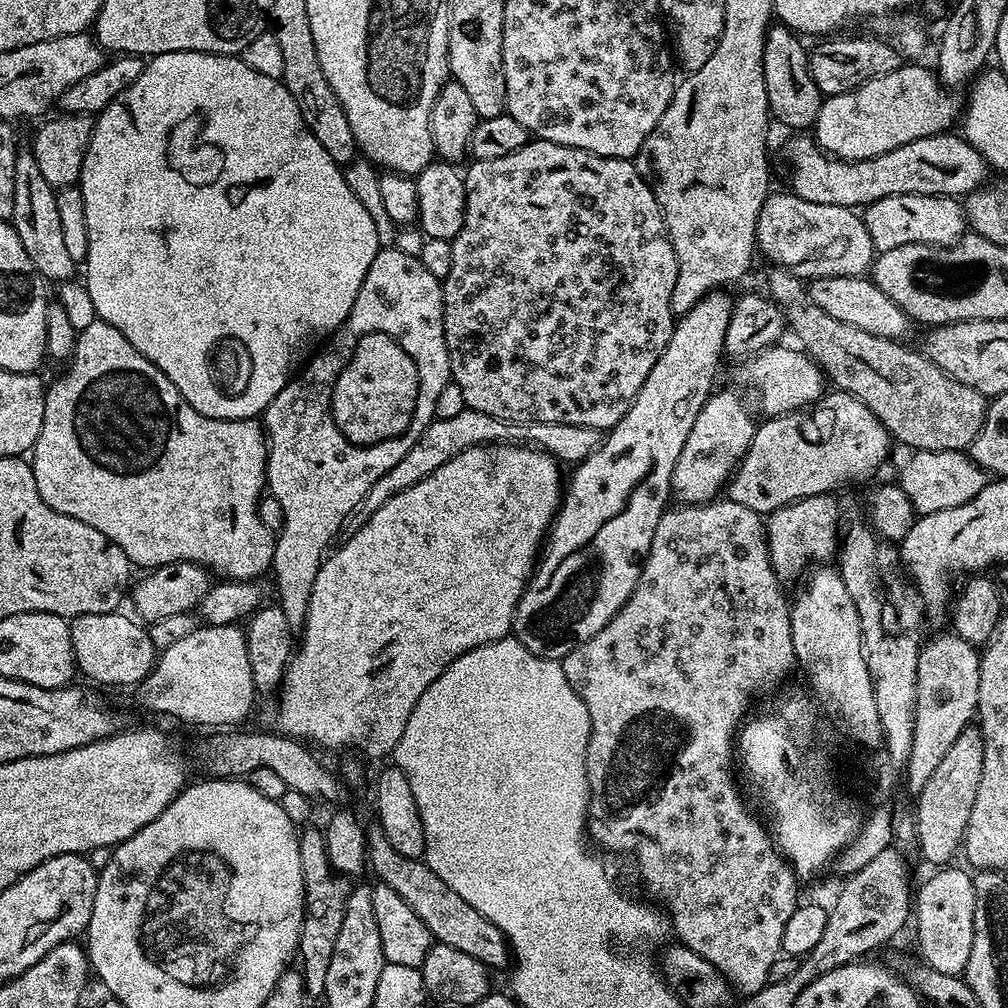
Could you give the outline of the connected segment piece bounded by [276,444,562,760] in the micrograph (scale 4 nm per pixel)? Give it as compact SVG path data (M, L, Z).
M479 444L476 448L462 450L462 454L458 454L458 458L450 458L450 462L446 462L446 466L438 466L438 470L434 470L434 474L426 474L426 478L422 478L422 482L414 482L414 486L410 486L410 490L402 490L402 494L394 494L394 498L390 498L390 502L386 502L386 506L374 510L371 518L357 532L351 533L347 537L349 540L340 549L337 547L321 563L320 569L318 570L318 578L314 578L314 594L310 594L310 610L306 610L304 630L299 633L298 647L295 649L292 659L288 661L288 672L284 676L283 684L278 689L280 705L276 708L276 724L280 728L277 729L283 735L295 738L301 742L311 742L313 745L315 745L314 743L321 744L324 748L348 748L353 744L361 752L361 754L359 753L361 757L369 756L372 760L378 759L379 756L391 757L395 753L398 742L402 738L402 730L406 730L406 722L410 718L410 714L414 710L418 698L422 698L422 694L426 694L426 690L431 684L462 654L466 654L483 644L489 644L495 640L503 640L512 632L512 619L516 613L520 596L524 593L526 585L528 585L528 579L532 577L532 573L538 563L538 557L542 552L542 545L545 543L546 537L552 527L552 522L556 518L556 513L560 510L560 501L562 499L560 470L562 470L561 462L556 457L544 451L543 448L534 448L526 444Z

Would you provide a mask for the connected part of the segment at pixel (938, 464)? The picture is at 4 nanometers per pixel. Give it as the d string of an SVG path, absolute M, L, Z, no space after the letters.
M967 451L951 452L917 452L900 468L898 483L900 489L910 498L917 514L925 516L934 514L934 510L950 510L950 506L962 506L962 502L970 502L978 490L987 486L989 477L984 469L973 462Z

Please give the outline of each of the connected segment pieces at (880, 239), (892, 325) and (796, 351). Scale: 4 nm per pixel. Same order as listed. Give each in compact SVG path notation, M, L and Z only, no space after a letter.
M898 194L876 200L863 209L862 219L877 253L894 250L911 244L955 244L965 235L966 217L964 205L951 196L923 196L922 194Z
M867 275L859 276L818 276L807 285L806 291L814 306L826 310L830 318L838 318L838 322L846 322L846 326L858 326L858 330L866 330L866 334L881 336L887 340L905 339L914 321L898 306L898 302L890 302L882 290Z
M773 346L762 350L756 356L747 357L740 368L741 378L760 395L760 408L768 418L807 408L826 392L826 377L817 361L799 347L780 347Z

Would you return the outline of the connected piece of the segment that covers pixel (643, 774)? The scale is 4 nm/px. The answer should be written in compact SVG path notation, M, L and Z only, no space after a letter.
M717 498L706 504L669 507L662 514L662 518L658 518L654 542L650 542L648 557L640 570L638 586L634 594L630 594L626 606L622 606L622 610L614 614L614 618L610 618L610 622L602 626L602 630L598 630L594 638L590 638L590 642L582 642L582 646L570 650L570 654L566 654L562 661L570 686L574 686L582 702L586 702L586 710L592 719L590 742L586 752L586 774L588 790L591 793L588 801L587 835L595 843L597 840L601 849L632 852L637 866L640 867L645 890L653 896L649 896L653 901L662 905L671 927L680 935L677 936L679 943L702 954L706 962L715 966L728 979L729 985L740 994L757 992L769 983L773 975L772 967L776 964L776 955L779 957L782 952L784 924L790 922L790 914L794 914L798 906L798 877L792 871L791 863L781 856L769 829L763 823L760 825L748 813L731 772L734 741L749 715L748 707L751 706L752 699L759 692L768 692L771 688L778 687L791 674L792 668L794 672L797 667L794 638L790 634L790 600L789 597L784 597L780 588L783 588L782 581L776 576L772 565L768 549L768 529L761 513L746 510L746 506L738 506L738 502L727 498Z

